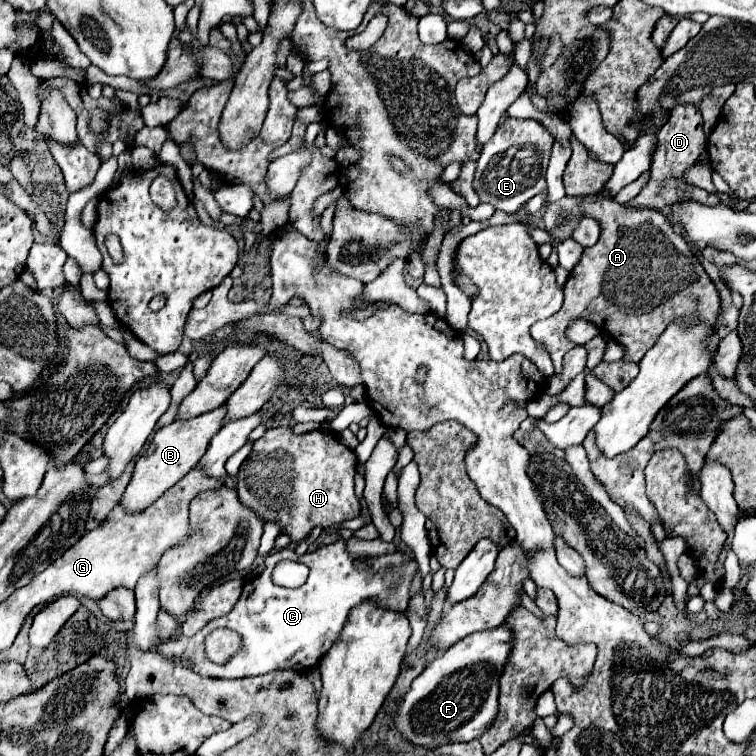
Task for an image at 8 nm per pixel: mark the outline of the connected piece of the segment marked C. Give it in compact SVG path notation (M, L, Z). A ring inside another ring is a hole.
M344 539L324 545L314 553L306 553L304 557L298 557L288 547L274 551L266 557L264 573L244 585L236 607L228 615L212 619L190 639L180 635L178 639L164 641L158 647L158 653L162 653L164 657L172 659L178 665L196 671L202 677L238 679L238 677L256 677L268 671L276 671L278 667L300 669L300 671L312 669L316 667L320 657L332 647L332 643L338 639L342 627L348 621L350 611L356 605L364 601L376 601L380 609L392 609L400 613L406 611L406 595L410 599L410 585L414 575L418 573L418 561L412 553L396 551L396 553L366 557L364 559L366 569L358 569L354 563L356 559L348 553ZM284 559L290 561L296 559L310 567L308 581L302 587L286 589L272 583L272 571ZM218 627L228 627L240 633L244 639L242 653L234 655L224 665L224 669L212 663L204 651L204 637Z

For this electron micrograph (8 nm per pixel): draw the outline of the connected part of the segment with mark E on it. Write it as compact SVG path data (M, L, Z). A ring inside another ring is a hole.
M506 119L496 129L496 135L484 145L474 173L474 191L480 203L490 203L494 209L516 213L528 199L546 189L544 173L550 159L554 137L544 125L534 119Z

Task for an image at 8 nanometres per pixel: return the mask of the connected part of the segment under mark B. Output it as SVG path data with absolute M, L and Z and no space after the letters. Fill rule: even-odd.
M224 405L216 407L214 411L208 411L204 415L192 417L192 419L176 419L174 423L158 429L156 435L152 437L152 441L148 443L148 451L144 447L144 451L134 467L132 479L122 495L122 505L126 507L126 511L134 511L134 513L142 511L144 507L148 507L148 503L156 501L166 489L170 489L174 483L178 483L198 463L198 459L202 459L212 435L216 435L216 431L220 431L222 421L224 421Z

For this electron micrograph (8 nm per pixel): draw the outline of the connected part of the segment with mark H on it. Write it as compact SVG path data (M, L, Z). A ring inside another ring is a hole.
M288 427L268 429L264 437L254 443L252 453L242 463L236 475L236 491L240 503L248 509L256 511L260 519L278 521L282 533L290 537L292 543L304 541L314 527L322 527L326 531L330 525L340 525L348 519L354 519L360 513L360 503L354 493L354 475L356 475L358 459L350 447L346 447L336 431L310 431L310 433L292 433Z

